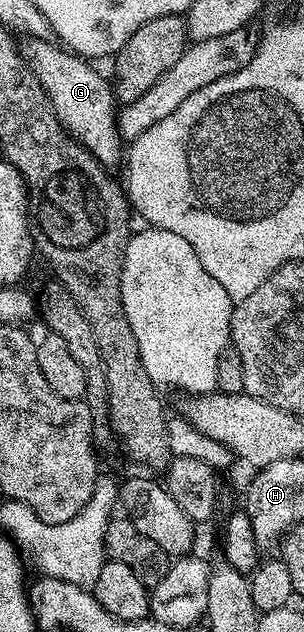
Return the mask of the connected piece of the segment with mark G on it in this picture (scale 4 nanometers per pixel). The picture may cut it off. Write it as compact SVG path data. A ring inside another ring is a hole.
M26 40L21 43L22 58L40 80L54 115L70 135L100 165L114 168L124 158L124 139L116 121L113 85L97 70L93 61L79 56L50 40Z

